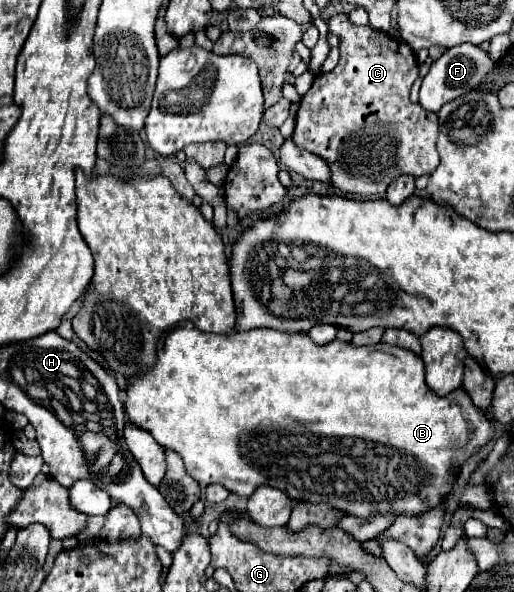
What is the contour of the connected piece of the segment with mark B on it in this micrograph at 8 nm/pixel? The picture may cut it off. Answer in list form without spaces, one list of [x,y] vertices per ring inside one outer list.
[[[183,322],[181,326],[175,326],[163,334],[157,348],[157,364],[153,370],[149,370],[145,376],[135,376],[129,380],[127,386],[127,400],[125,400],[125,412],[129,420],[151,432],[153,438],[163,446],[175,450],[183,460],[187,472],[201,484],[221,484],[229,492],[237,496],[249,498],[259,486],[267,484],[279,490],[285,490],[285,494],[297,502],[323,502],[327,506],[335,506],[337,510],[343,510],[349,516],[357,518],[369,518],[371,514],[411,514],[419,516],[427,510],[439,506],[445,496],[451,494],[453,484],[457,480],[457,472],[469,462],[483,446],[487,446],[491,440],[495,440],[495,426],[487,418],[485,412],[481,412],[469,398],[469,394],[461,388],[453,390],[447,396],[437,396],[427,388],[425,382],[425,370],[423,360],[399,346],[389,344],[375,344],[375,346],[353,346],[349,342],[333,340],[325,346],[315,344],[307,334],[287,334],[277,330],[251,330],[251,332],[233,332],[229,336],[223,334],[207,334],[197,330],[191,322]]]

